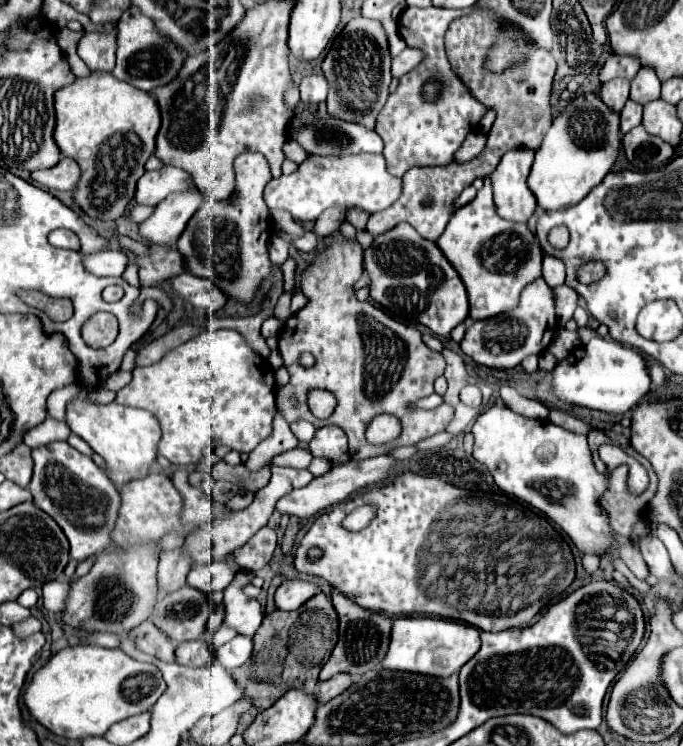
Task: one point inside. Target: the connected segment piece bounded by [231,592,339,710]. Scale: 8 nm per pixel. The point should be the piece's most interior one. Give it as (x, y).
(289, 649)

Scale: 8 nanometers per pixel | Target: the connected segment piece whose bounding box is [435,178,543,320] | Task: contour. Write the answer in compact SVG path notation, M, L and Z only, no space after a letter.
M485 178L483 190L479 190L469 204L453 212L445 232L435 244L463 280L469 298L469 316L473 320L507 312L517 304L525 284L541 276L543 250L535 234L527 224L501 220L501 216L497 216L491 196L491 178Z

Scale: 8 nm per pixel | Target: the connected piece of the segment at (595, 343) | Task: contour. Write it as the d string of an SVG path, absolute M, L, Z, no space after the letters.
M595 336L585 346L575 348L553 370L553 394L565 402L587 406L609 414L625 414L651 392L649 364L633 348Z

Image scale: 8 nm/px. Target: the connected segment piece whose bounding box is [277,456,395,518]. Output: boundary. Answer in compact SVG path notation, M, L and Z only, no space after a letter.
M377 456L377 458L369 458L369 460L349 460L349 462L341 464L341 466L331 468L327 474L323 474L319 478L313 478L311 484L285 494L277 502L277 510L283 512L283 514L289 514L289 516L297 516L297 518L311 518L315 514L323 512L325 508L347 500L351 494L359 492L361 488L385 480L389 476L393 464L395 464L395 460L389 458L389 456Z

